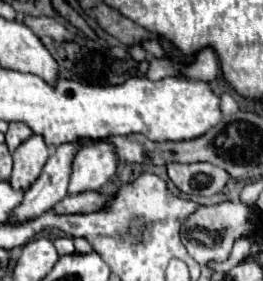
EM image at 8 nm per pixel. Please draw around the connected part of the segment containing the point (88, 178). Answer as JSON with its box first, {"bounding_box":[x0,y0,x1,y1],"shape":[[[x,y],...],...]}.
{"bounding_box":[68,141,118,195],"shape":[[[92,141],[84,145],[72,163],[72,177],[68,193],[76,195],[82,191],[98,191],[118,171],[116,147],[108,141]]]}

